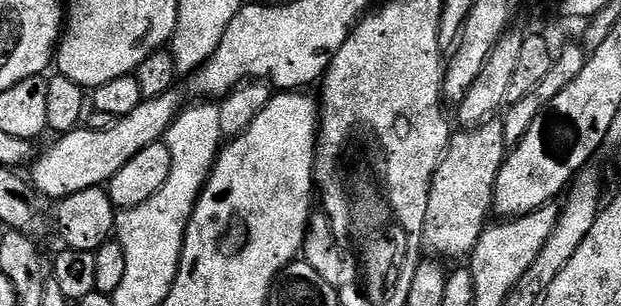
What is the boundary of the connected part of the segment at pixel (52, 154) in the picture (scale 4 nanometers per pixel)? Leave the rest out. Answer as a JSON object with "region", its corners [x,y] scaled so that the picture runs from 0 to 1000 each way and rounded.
{"region":[[[277,294],[242,327],[229,324],[211,373],[184,389],[172,422],[129,415],[87,454],[92,461],[68,510],[64,500],[50,539],[55,618],[68,644],[81,641],[85,660],[97,660],[114,634],[127,634],[127,621],[174,605],[176,585],[192,569],[192,556],[198,556],[224,490],[254,467],[264,448],[295,340],[285,301]]]}

